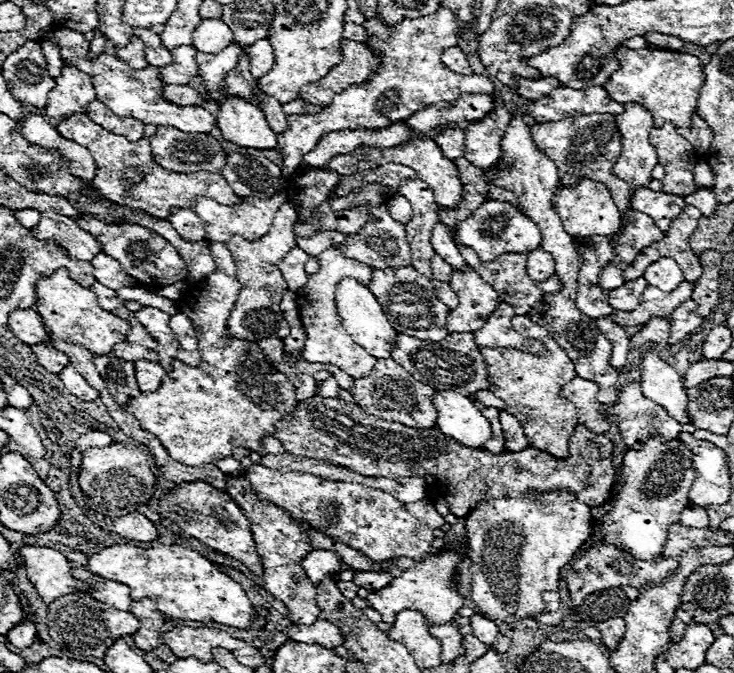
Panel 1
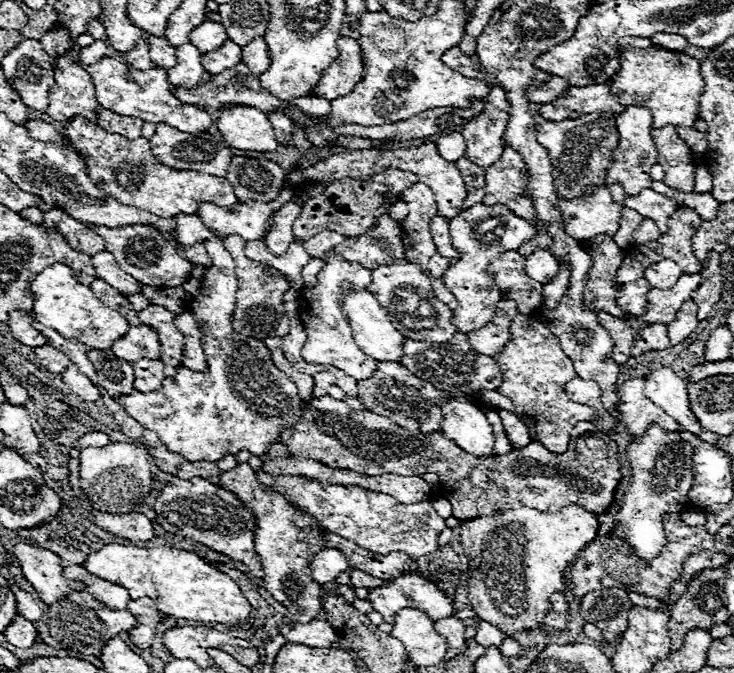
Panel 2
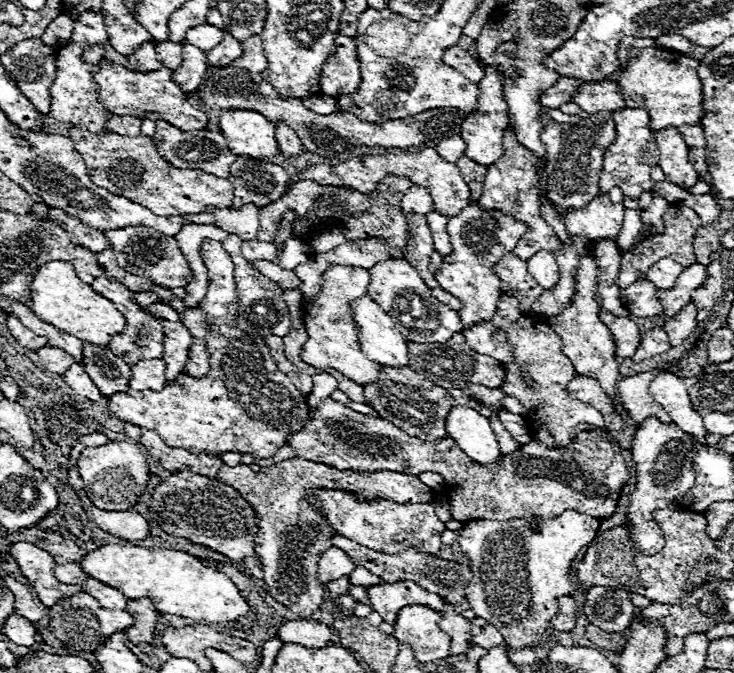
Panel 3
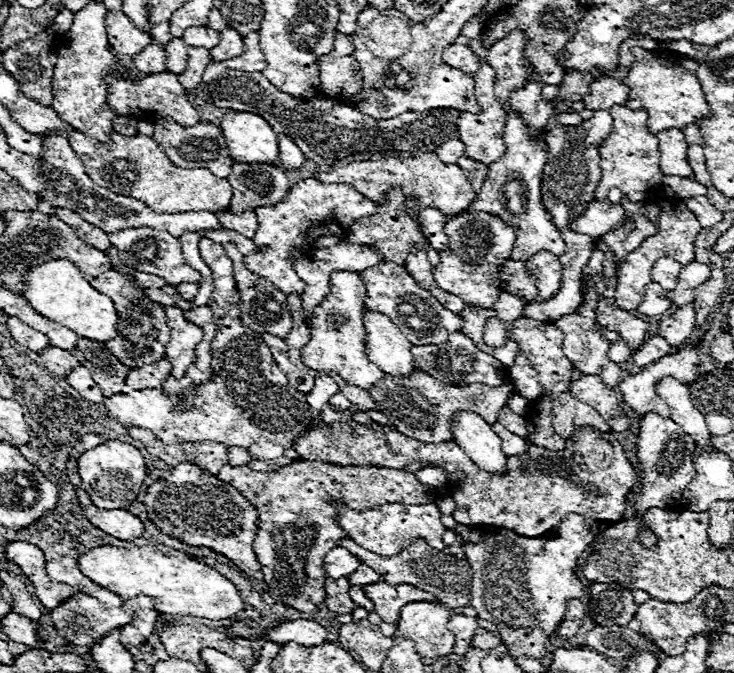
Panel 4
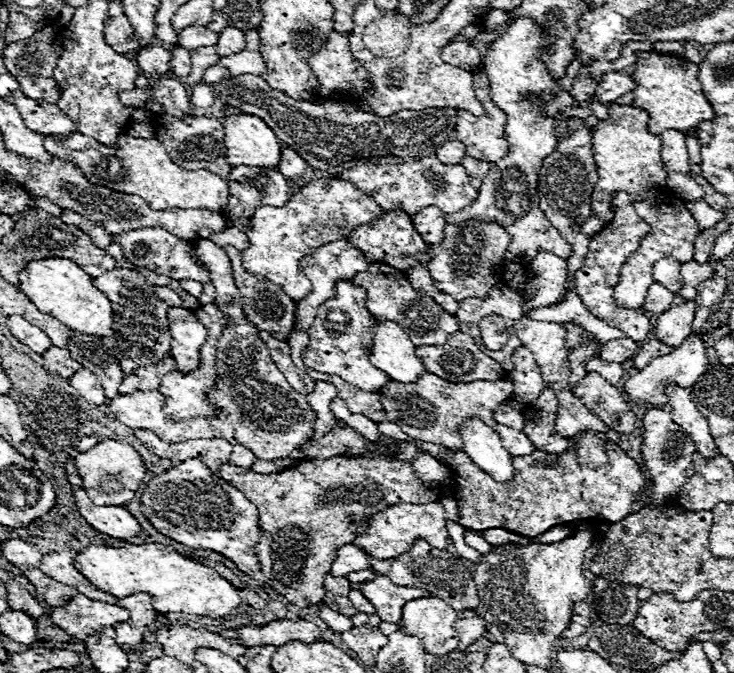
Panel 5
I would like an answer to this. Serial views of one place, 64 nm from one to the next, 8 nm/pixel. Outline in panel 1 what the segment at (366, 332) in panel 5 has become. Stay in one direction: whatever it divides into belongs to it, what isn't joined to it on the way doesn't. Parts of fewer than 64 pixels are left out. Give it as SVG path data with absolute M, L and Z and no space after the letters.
M336 248L324 250L324 254L318 256L318 264L320 264L320 270L316 274L308 274L308 284L296 292L300 320L306 330L306 344L304 344L302 356L306 362L320 362L320 364L338 366L340 370L344 370L352 378L368 376L376 364L376 358L372 358L362 346L358 346L350 338L350 334L342 328L342 322L340 322L340 316L336 310L336 302L334 302L334 290L336 290L338 282L346 276L356 278L362 284L368 284L374 268L368 264L346 258Z

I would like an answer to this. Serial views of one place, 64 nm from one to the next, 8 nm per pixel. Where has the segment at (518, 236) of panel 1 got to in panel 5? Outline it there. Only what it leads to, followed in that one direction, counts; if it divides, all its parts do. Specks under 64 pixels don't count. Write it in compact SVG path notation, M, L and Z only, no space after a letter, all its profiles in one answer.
M492 222L446 224L444 242L430 246L434 260L428 262L428 270L436 288L454 296L458 302L466 298L488 298L494 284L502 280L500 266L504 264L504 250L508 250L510 242L508 232Z

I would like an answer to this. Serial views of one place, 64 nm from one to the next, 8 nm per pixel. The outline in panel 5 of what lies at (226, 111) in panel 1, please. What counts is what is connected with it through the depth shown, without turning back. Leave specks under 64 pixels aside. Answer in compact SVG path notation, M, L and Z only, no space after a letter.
M230 114L222 120L226 130L226 148L228 148L228 164L230 166L260 166L260 168L276 168L280 162L280 140L266 126L266 122L252 114Z

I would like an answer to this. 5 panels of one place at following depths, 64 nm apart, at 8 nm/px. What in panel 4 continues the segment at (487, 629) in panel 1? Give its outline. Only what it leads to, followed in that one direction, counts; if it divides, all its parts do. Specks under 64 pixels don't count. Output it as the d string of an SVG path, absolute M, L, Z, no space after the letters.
M486 632L486 634L480 634L480 636L474 636L474 648L482 648L482 650L490 650L494 646L500 644L500 638L492 632Z

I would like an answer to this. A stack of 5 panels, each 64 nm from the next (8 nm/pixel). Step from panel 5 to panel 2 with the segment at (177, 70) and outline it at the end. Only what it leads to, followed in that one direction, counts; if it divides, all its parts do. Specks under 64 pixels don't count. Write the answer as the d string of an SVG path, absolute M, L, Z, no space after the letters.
M148 32L144 34L144 40L148 40L152 62L156 62L156 66L160 66L160 68L176 66L176 48L174 46L170 46L166 40L156 38L154 34L148 34Z

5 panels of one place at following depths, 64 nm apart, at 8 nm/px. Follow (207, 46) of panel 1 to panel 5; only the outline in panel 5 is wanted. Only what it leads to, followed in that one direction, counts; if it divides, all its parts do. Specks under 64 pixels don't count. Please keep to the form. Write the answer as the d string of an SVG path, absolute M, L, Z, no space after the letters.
M188 26L180 32L180 46L186 50L196 50L202 46L216 46L218 34L204 26Z

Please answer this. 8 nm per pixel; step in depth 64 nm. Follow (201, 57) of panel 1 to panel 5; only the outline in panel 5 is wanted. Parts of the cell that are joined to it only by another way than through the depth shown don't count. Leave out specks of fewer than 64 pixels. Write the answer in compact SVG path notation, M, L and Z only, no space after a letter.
M224 28L220 32L220 38L218 38L218 44L216 44L216 52L224 58L228 54L236 54L240 50L244 50L246 46L246 40L244 40L244 32L238 30L238 28Z

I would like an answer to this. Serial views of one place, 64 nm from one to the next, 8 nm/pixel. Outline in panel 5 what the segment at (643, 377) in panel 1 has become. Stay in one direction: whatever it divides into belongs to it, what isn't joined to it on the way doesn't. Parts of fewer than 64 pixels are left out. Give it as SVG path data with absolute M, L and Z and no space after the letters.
M668 384L666 386L666 394L670 398L670 414L672 414L672 420L686 432L692 436L692 440L696 442L696 448L702 456L706 458L714 458L718 452L716 444L714 444L714 438L708 430L708 422L706 418L698 412L696 404L692 402L692 396L688 390L684 390L682 386L676 386L676 384Z

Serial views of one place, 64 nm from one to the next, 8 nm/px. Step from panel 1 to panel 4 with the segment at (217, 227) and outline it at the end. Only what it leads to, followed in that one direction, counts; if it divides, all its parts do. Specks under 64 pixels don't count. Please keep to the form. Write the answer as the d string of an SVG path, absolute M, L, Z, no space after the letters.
M220 210L216 215L222 224L222 228L236 230L244 238L252 238L256 228L258 228L258 220L256 220L254 210L246 210L244 214L232 214L230 210Z

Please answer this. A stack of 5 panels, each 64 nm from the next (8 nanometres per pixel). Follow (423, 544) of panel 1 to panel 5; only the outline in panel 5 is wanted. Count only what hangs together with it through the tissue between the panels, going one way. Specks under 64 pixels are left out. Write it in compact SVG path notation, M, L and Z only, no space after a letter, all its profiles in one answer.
M440 502L392 504L392 506L384 508L382 512L372 514L366 524L366 530L356 532L354 542L356 542L356 546L362 546L362 550L372 554L374 558L388 558L390 560L390 558L398 558L400 554L410 550L410 546L418 538L424 538L434 548L440 548L440 550L446 548L448 530L446 530L446 518L444 518L444 510L442 510Z

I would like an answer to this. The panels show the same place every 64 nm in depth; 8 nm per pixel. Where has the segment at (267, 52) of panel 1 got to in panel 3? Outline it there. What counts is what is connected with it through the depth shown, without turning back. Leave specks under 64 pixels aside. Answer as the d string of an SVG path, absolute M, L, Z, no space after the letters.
M258 34L250 36L244 42L244 52L236 62L232 62L232 66L240 66L240 68L246 68L252 72L264 72L268 68L268 60L264 56L264 44Z

